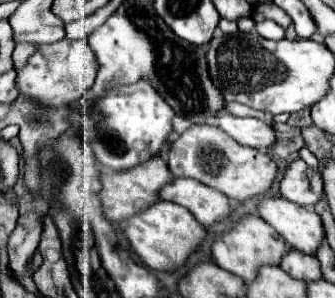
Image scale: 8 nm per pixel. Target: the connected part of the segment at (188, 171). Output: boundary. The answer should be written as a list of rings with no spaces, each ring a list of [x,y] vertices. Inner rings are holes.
[[[195,124],[185,130],[181,138],[171,144],[167,164],[175,178],[195,178],[201,184],[211,186],[237,202],[263,196],[271,190],[277,176],[277,164],[265,152],[241,146],[239,142],[231,140],[229,134],[209,124]],[[213,166],[217,166],[217,170]]]

